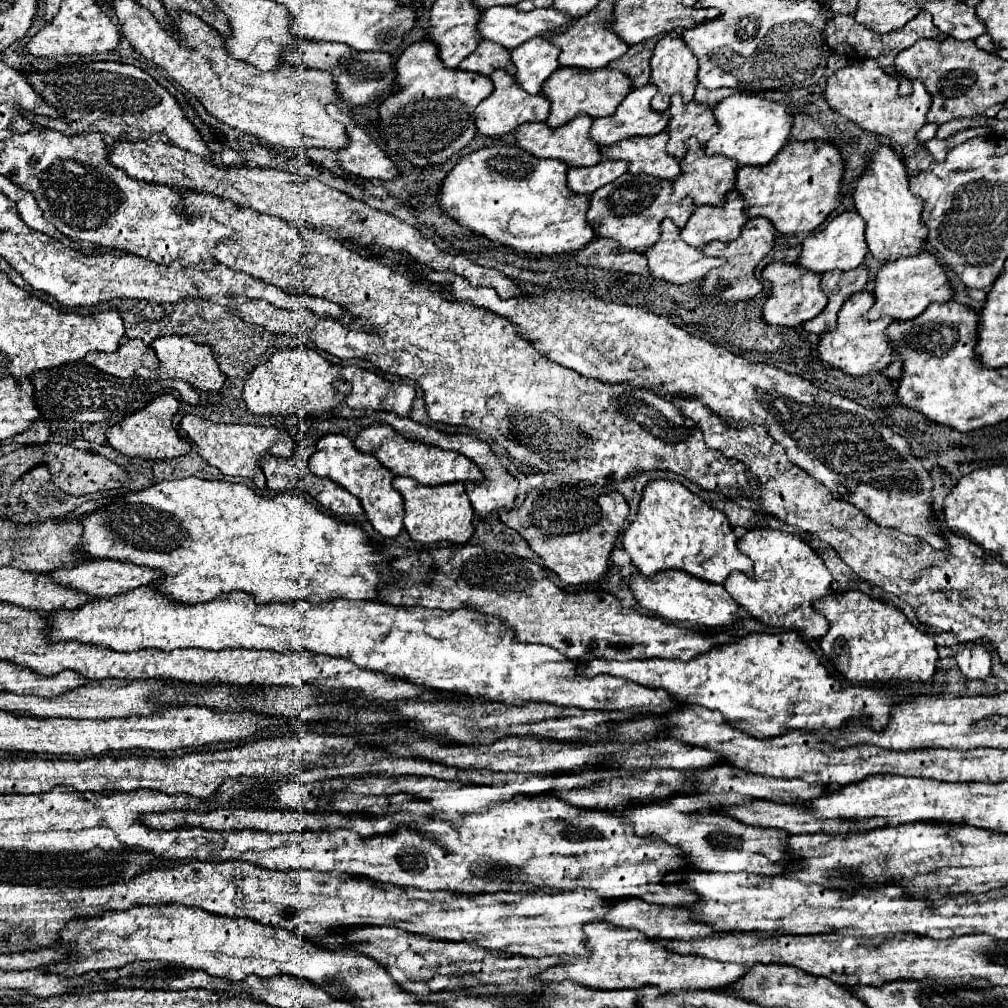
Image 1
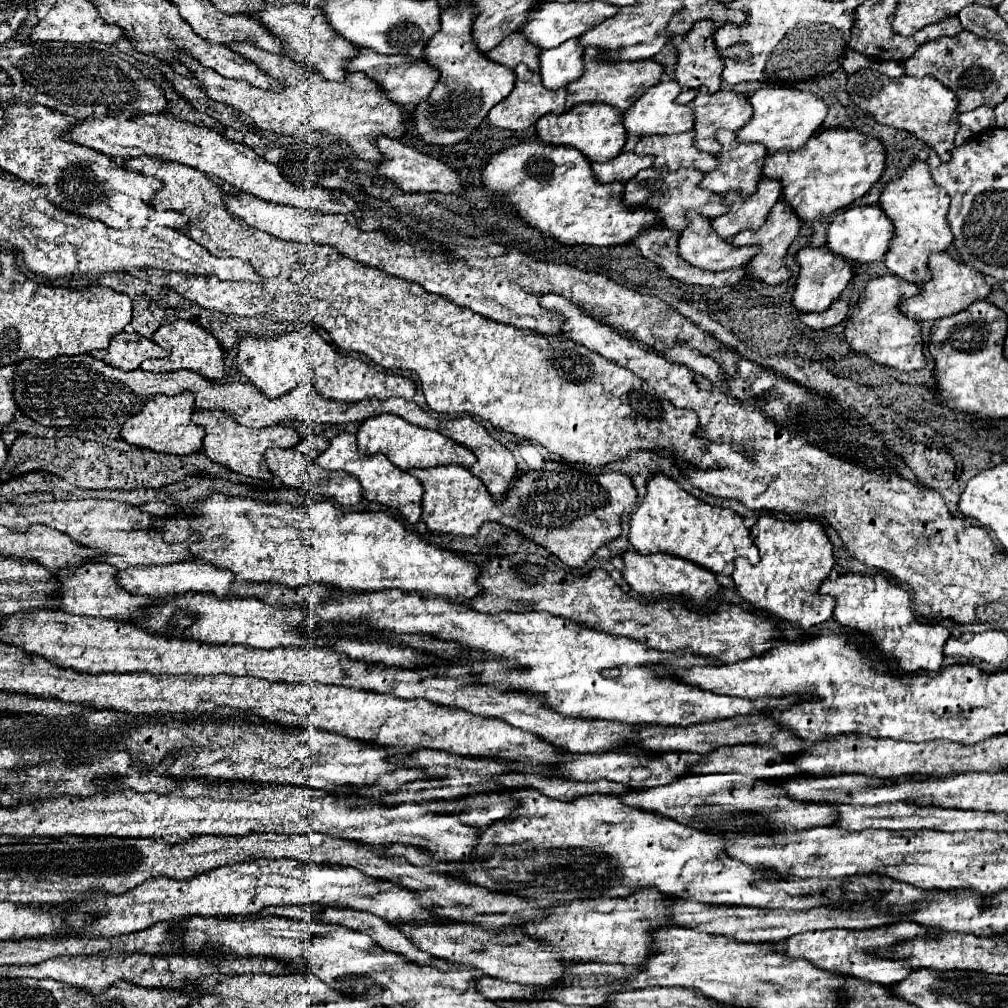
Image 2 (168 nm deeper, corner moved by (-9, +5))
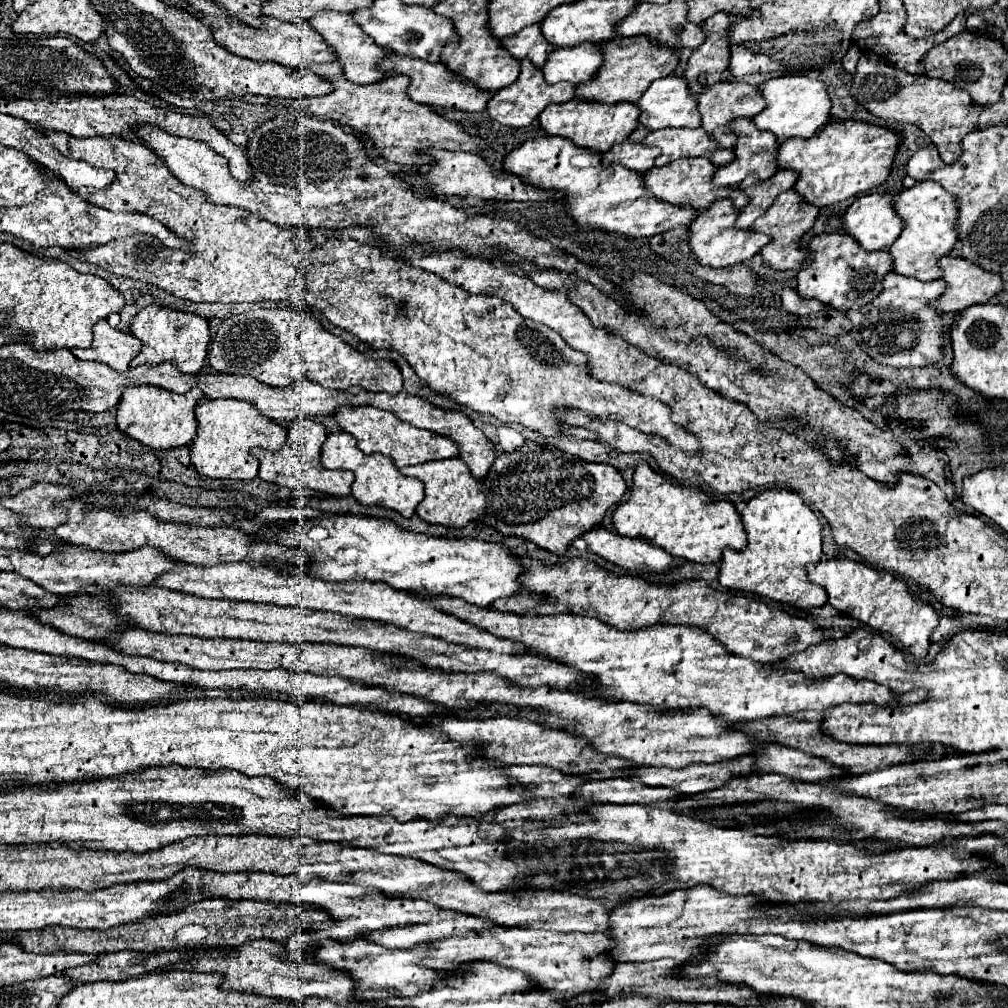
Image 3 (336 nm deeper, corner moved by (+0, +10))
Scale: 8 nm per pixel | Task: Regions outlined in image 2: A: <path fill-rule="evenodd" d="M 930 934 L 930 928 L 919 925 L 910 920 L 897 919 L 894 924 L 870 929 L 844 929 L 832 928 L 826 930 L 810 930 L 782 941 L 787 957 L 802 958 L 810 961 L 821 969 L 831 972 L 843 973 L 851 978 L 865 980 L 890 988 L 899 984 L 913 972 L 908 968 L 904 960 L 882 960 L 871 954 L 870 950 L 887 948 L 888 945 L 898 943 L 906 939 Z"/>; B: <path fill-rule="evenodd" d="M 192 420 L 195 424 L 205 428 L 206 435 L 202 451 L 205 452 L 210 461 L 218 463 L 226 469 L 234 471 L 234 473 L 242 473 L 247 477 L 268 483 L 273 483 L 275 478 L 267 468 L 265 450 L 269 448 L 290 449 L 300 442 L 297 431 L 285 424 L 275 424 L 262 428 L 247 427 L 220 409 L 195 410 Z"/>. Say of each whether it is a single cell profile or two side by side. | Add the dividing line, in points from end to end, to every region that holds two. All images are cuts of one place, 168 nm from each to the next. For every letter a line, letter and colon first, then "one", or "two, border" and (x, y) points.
A: one
B: one

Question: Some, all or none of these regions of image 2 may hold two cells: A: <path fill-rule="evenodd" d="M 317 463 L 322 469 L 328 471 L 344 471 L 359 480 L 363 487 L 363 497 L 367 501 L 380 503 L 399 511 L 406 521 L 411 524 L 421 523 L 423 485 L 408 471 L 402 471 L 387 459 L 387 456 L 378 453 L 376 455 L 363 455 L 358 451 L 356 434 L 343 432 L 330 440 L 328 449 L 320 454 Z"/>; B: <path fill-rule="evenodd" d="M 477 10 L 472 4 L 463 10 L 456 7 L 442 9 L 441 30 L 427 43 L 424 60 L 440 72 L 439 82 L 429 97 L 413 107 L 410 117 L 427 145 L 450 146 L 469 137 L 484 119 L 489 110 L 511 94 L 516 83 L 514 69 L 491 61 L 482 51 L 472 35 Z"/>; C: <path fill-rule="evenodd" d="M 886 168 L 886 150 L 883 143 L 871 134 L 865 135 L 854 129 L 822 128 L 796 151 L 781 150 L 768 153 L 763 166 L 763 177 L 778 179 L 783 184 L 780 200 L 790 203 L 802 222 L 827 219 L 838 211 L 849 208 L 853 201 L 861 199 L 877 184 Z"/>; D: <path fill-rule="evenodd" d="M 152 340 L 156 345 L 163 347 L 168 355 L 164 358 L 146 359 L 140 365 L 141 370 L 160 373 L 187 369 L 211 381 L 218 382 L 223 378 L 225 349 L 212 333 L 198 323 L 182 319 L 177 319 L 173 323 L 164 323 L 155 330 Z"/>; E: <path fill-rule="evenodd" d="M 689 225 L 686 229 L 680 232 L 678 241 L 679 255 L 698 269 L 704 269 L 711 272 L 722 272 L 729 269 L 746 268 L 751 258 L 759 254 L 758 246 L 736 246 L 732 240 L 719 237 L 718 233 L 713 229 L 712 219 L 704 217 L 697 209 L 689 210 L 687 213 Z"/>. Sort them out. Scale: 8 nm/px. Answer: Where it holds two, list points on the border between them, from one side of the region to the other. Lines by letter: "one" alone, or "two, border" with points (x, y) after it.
A: one
B: one
C: one
D: one
E: one

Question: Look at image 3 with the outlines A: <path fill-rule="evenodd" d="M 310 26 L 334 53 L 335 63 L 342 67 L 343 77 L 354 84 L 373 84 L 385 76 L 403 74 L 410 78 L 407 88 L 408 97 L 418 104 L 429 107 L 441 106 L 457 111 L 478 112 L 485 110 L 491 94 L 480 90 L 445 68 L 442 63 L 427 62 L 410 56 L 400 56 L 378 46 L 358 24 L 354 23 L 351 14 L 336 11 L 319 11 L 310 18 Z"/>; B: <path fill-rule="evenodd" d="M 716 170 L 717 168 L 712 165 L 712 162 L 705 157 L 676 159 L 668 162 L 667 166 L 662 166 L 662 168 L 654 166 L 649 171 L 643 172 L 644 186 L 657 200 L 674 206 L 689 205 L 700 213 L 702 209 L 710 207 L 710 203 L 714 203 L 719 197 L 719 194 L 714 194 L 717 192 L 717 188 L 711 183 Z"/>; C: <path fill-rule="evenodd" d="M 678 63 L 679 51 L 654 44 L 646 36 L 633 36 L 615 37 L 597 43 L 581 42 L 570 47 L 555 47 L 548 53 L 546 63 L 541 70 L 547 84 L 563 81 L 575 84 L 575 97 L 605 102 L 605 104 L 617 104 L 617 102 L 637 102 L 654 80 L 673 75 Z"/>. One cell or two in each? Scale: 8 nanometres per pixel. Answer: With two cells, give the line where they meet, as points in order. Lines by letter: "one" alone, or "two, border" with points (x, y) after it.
A: two, border (390, 53), (382, 57), (377, 64), (385, 71), (392, 73)
B: one
C: two, border (595, 43), (602, 54), (601, 63), (594, 75), (576, 85)

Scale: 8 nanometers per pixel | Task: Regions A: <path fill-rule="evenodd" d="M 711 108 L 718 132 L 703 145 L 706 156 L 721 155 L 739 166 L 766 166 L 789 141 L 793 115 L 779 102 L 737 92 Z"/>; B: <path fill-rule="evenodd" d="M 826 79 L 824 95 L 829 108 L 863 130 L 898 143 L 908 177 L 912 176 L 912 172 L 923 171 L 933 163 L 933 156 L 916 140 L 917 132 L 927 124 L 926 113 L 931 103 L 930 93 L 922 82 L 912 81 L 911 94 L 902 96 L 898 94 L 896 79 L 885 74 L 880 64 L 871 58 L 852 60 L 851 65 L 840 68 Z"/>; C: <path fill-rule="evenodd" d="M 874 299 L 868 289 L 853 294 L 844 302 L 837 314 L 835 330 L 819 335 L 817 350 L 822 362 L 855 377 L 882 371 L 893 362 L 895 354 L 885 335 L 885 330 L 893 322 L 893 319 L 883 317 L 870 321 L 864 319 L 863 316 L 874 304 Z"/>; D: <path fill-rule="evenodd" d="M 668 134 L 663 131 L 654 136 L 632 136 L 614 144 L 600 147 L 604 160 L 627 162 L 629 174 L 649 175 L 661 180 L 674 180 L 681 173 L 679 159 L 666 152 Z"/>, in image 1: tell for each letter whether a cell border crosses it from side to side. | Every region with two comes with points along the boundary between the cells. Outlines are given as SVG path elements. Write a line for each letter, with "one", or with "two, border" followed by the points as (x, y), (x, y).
A: one
B: one
C: one
D: one

